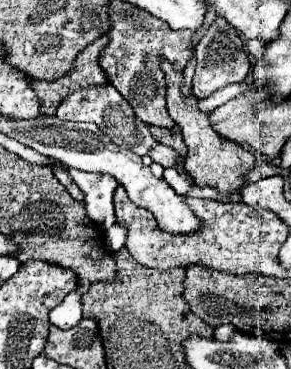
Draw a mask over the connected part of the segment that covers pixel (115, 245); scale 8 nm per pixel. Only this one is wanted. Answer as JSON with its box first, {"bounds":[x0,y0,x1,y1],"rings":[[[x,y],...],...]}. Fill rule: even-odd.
{"bounds":[106,224,128,252],"rings":[[[112,224],[108,230],[106,230],[106,236],[108,236],[108,246],[118,252],[124,244],[126,244],[126,236],[128,236],[128,228],[124,224]]]}

